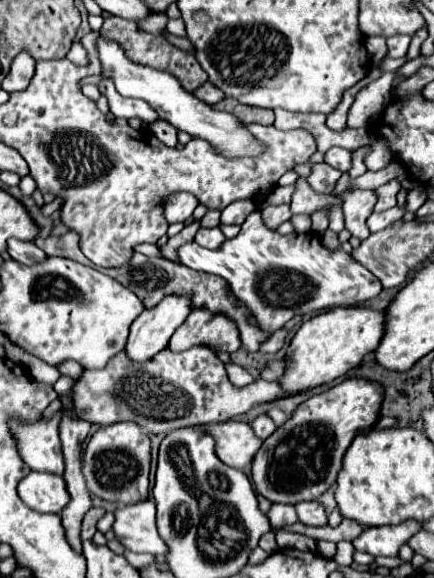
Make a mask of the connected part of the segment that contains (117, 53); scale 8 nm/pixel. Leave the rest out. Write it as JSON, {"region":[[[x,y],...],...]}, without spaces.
{"region":[[[98,35],[96,49],[98,49],[100,65],[102,65],[102,77],[112,79],[112,83],[120,95],[132,97],[132,99],[142,99],[142,101],[150,103],[150,107],[162,119],[172,123],[176,129],[182,129],[182,131],[190,133],[192,137],[200,137],[200,139],[210,141],[226,157],[244,157],[244,155],[254,157],[264,151],[262,143],[258,139],[254,139],[250,135],[250,131],[234,115],[224,113],[224,111],[216,111],[210,105],[206,105],[204,101],[200,101],[198,97],[194,97],[192,93],[184,91],[174,75],[130,61],[126,57],[124,49],[116,41],[106,39],[102,35]]]}

